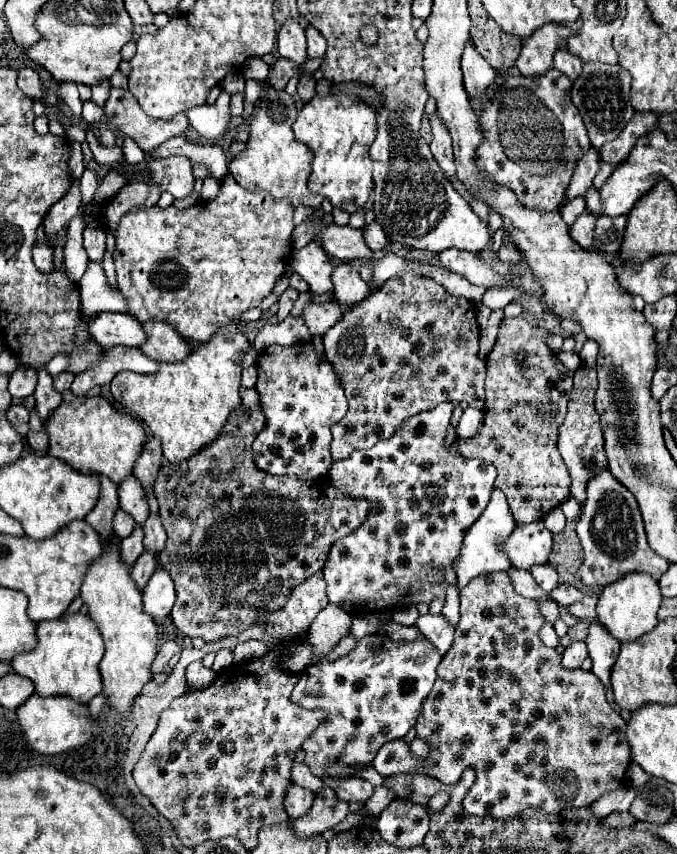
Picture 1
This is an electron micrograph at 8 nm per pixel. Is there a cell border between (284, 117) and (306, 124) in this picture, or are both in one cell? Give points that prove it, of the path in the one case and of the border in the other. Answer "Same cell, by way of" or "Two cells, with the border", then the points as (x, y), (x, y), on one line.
Two cells, with the border (298, 111), (296, 122), (293, 124), (293, 134), (297, 142), (305, 144), (314, 156), (312, 170), (308, 179)

